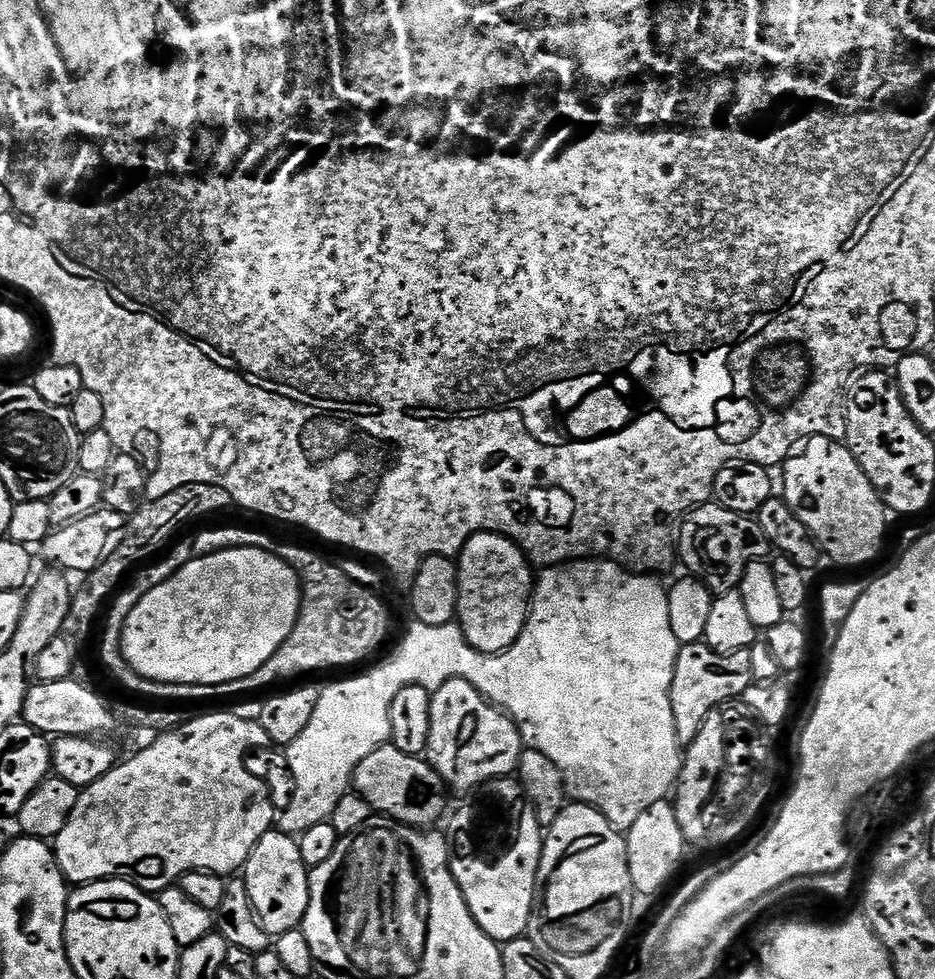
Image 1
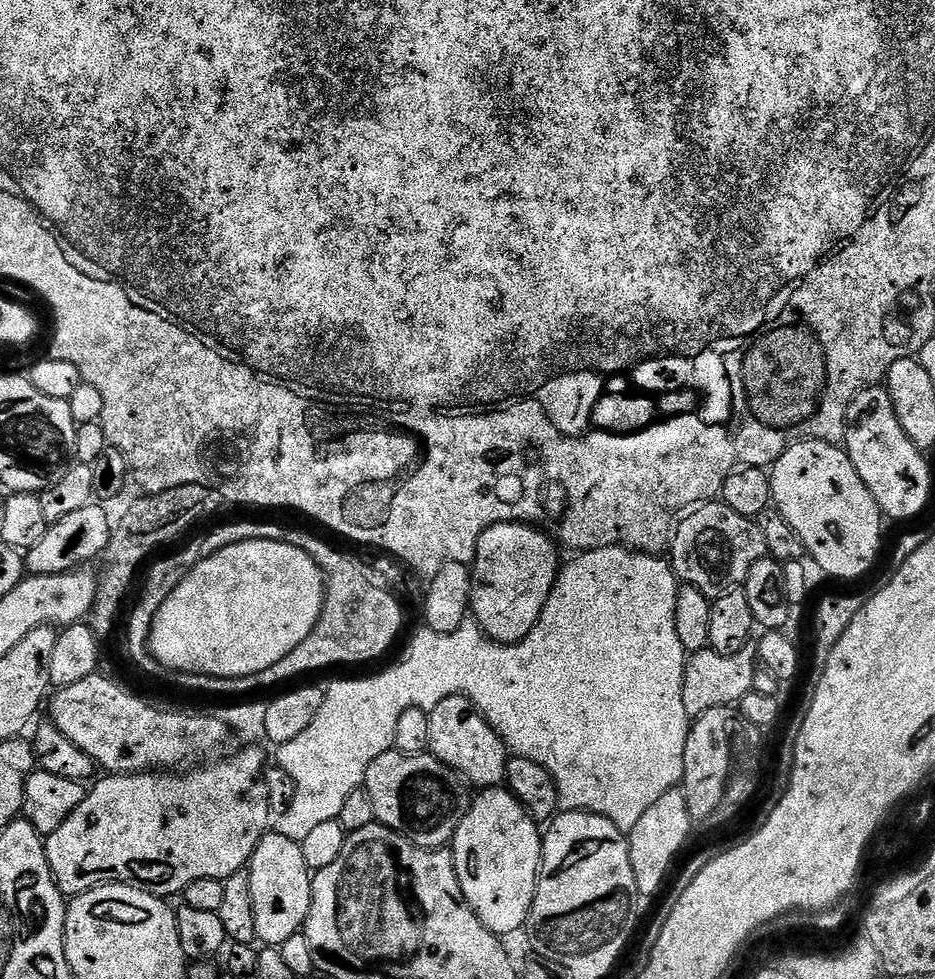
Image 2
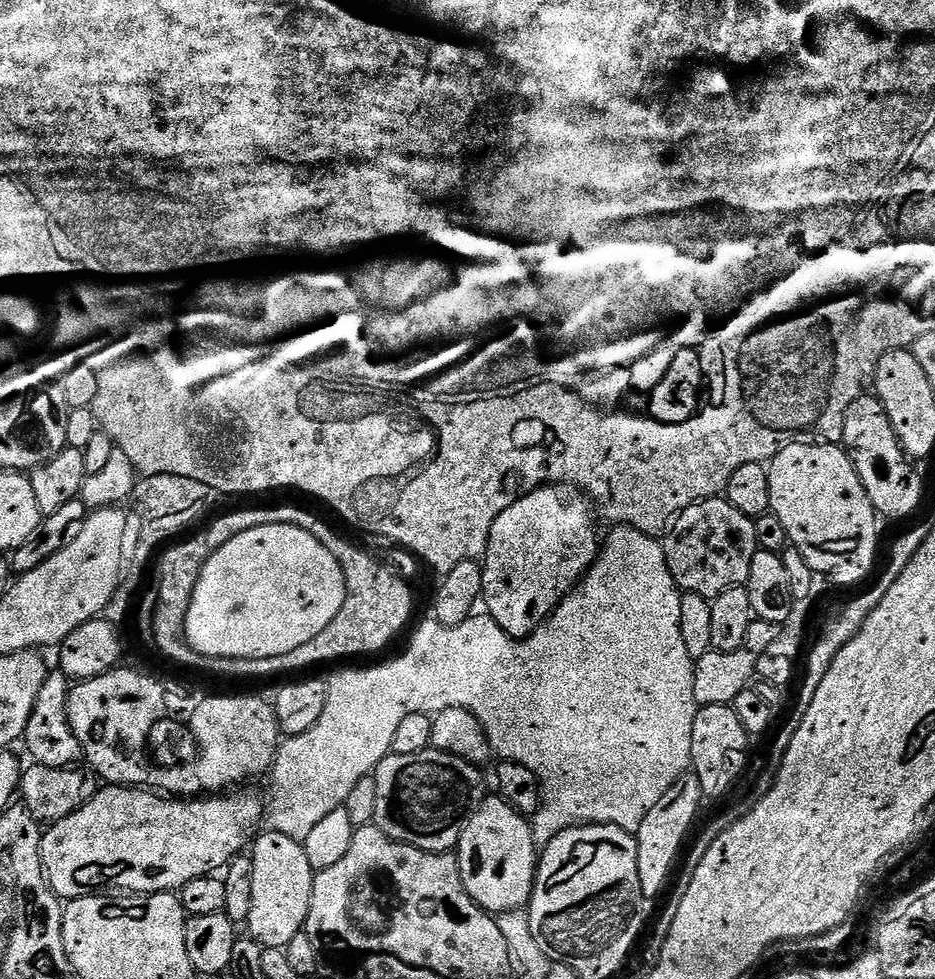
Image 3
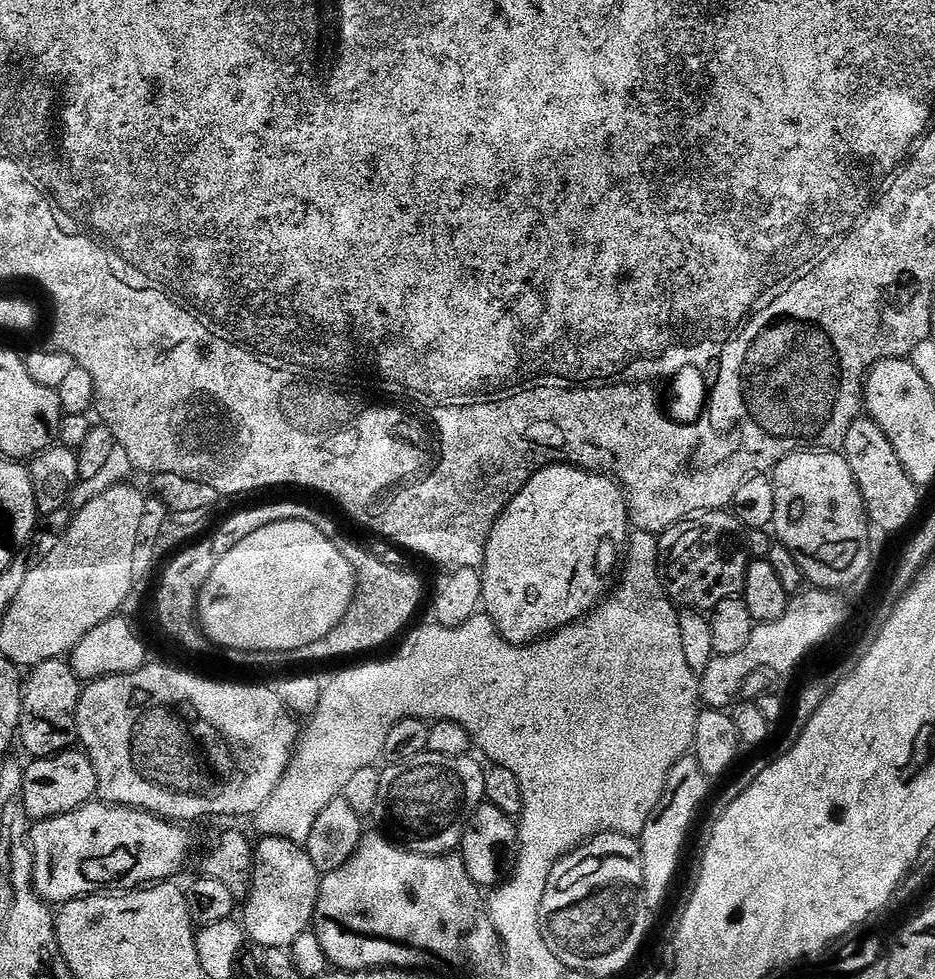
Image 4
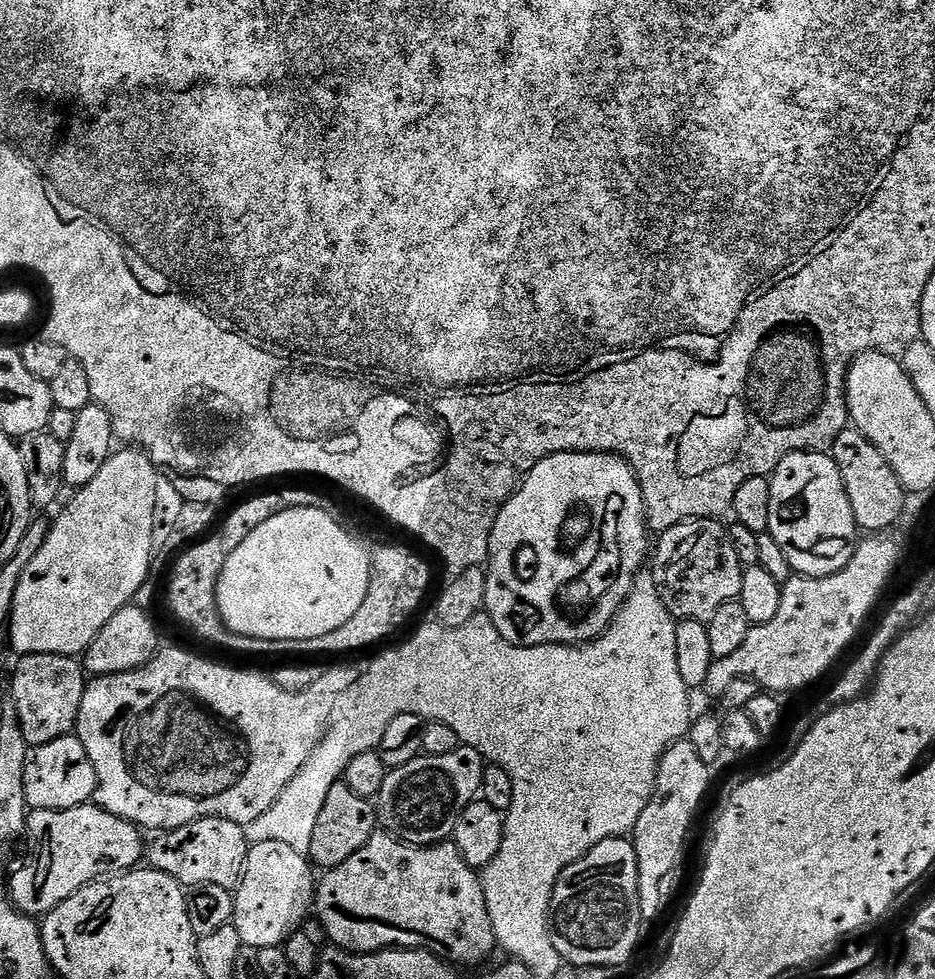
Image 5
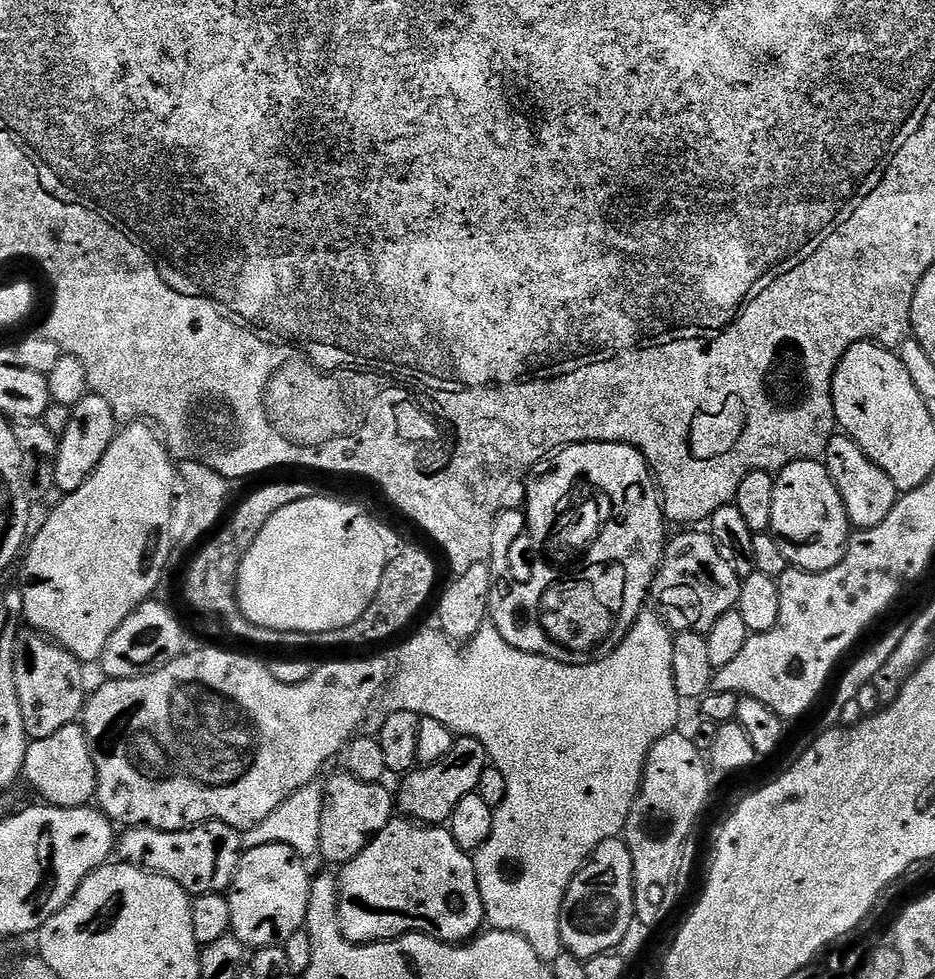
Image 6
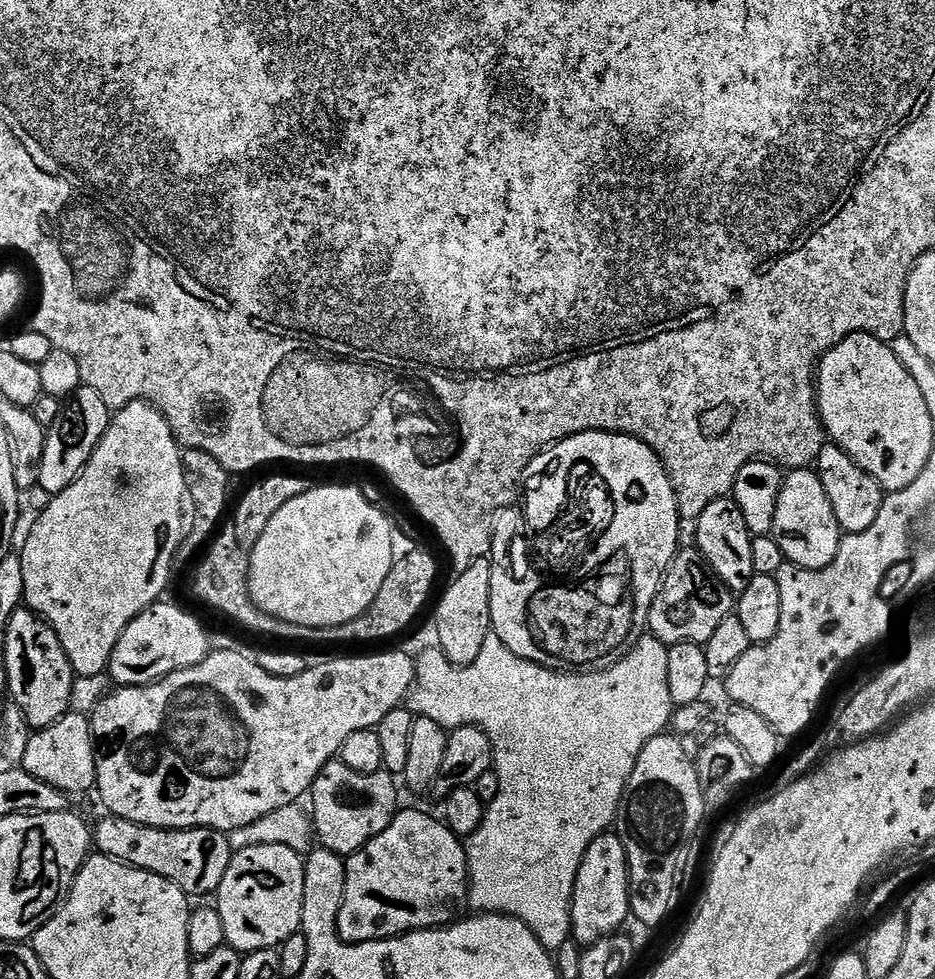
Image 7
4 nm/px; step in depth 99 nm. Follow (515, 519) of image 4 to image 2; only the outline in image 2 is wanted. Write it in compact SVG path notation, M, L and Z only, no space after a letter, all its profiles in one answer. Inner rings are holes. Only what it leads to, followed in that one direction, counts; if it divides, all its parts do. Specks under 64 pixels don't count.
M495 524L478 538L472 570L471 615L482 631L500 644L517 644L534 630L550 590L558 582L562 559L547 531L530 524Z

